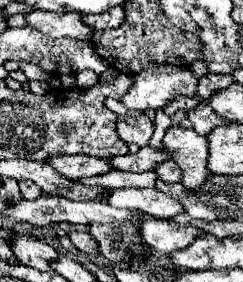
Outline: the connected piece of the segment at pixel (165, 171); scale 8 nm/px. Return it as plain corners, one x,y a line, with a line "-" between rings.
165,160
163,164
159,164
159,168
155,168
155,172
159,172
159,178
161,178
163,182
167,182
167,184
171,184
171,182
181,182
181,178
183,178
181,168
179,168
173,160

